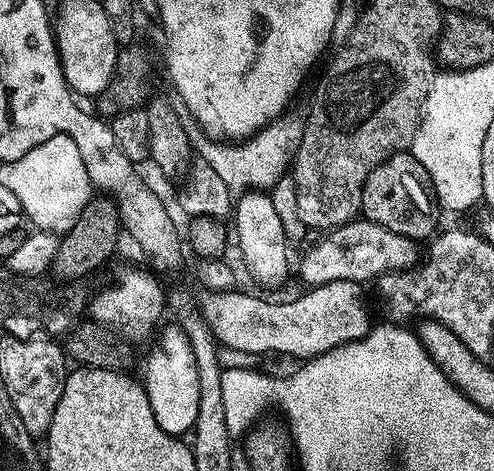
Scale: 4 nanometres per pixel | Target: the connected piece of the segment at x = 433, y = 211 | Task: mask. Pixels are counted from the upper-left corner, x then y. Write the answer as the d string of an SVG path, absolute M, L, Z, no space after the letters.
M411 152L393 154L386 162L373 169L371 176L365 181L361 214L364 221L379 224L387 228L387 232L395 232L404 238L432 239L439 230L439 203L427 176L427 168L423 168L423 164L419 164L419 160L415 160Z

